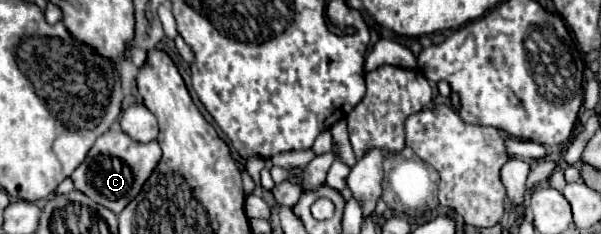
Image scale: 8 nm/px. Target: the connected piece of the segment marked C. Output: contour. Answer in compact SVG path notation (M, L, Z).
M109 130L89 150L85 162L81 162L75 172L71 174L71 180L75 184L75 190L83 192L97 204L109 208L111 212L119 214L141 190L147 176L153 172L155 164L159 162L159 144L147 142L147 144L135 144L127 134L121 130Z

